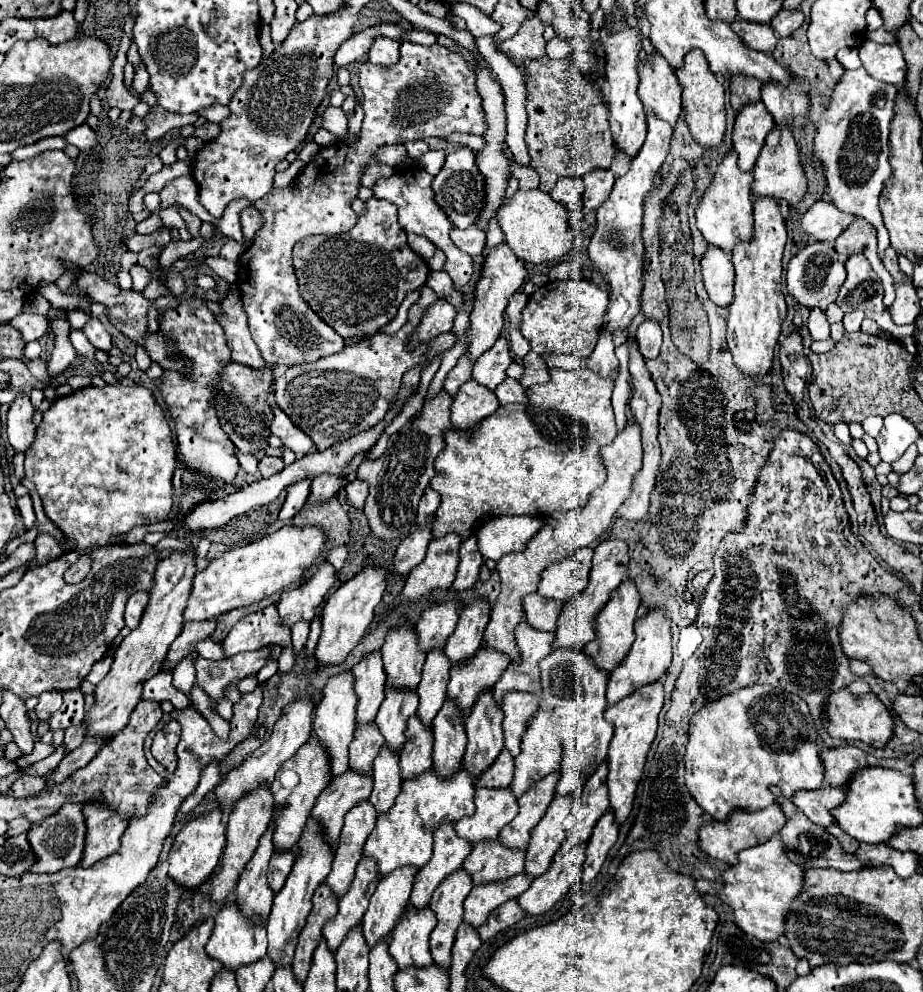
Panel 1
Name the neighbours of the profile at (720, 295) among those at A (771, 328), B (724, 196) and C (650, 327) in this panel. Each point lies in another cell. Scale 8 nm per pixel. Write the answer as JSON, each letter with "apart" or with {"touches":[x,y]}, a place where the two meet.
{"A":{"touches":[734,279]},"B":{"touches":[720,249]},"C":"apart"}

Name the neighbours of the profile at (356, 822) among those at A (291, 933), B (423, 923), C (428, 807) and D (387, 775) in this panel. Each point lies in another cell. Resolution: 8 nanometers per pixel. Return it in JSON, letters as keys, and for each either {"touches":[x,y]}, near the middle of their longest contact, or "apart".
{"A":{"touches":[331,866]},"B":"apart","C":{"touches":[368,836]},"D":{"touches":[373,806]}}

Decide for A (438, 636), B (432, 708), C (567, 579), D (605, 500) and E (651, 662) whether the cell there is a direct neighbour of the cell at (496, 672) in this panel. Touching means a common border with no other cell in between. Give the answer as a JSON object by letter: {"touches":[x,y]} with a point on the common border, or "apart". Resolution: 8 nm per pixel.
{"A":"apart","B":{"touches":[447,683]},"C":"apart","D":{"touches":[499,652]},"E":"apart"}

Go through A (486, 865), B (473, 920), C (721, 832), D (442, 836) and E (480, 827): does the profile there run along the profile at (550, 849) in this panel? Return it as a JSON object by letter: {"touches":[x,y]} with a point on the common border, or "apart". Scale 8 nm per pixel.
{"A":{"touches":[524,861]},"B":{"touches":[527,876]},"C":"apart","D":"apart","E":"apart"}

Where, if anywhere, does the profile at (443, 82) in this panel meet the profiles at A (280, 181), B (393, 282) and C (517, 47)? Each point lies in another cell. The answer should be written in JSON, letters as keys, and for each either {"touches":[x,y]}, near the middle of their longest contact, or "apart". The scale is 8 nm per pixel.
{"A":{"touches":[293,179]},"B":{"touches":[297,277]},"C":"apart"}

